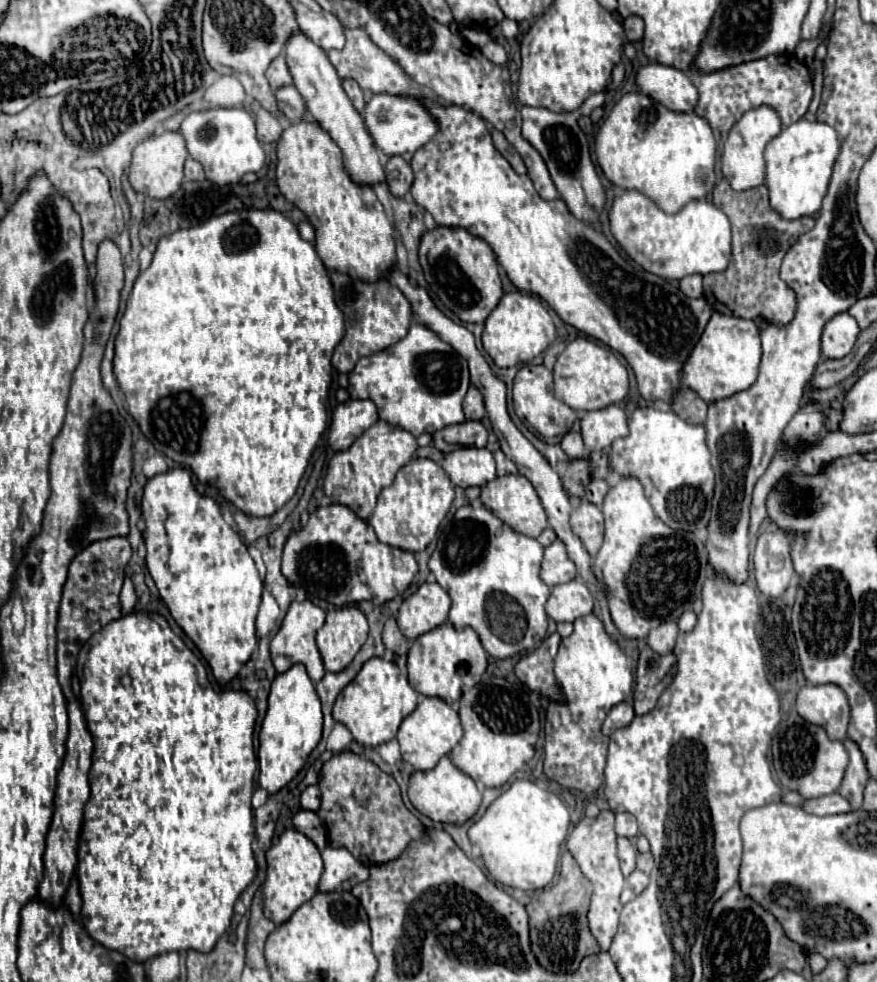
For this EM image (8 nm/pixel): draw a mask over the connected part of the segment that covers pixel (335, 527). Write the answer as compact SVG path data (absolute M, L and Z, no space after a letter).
M329 505L319 507L315 513L311 513L307 525L301 531L291 533L291 537L285 543L283 551L283 575L289 579L295 587L305 587L307 597L311 599L327 599L335 607L341 607L345 603L359 603L359 601L371 601L377 599L375 591L371 589L369 581L363 579L361 573L361 559L357 557L355 549L341 549L345 537L349 539L349 529L353 523L357 523L359 517L349 511L345 505Z

